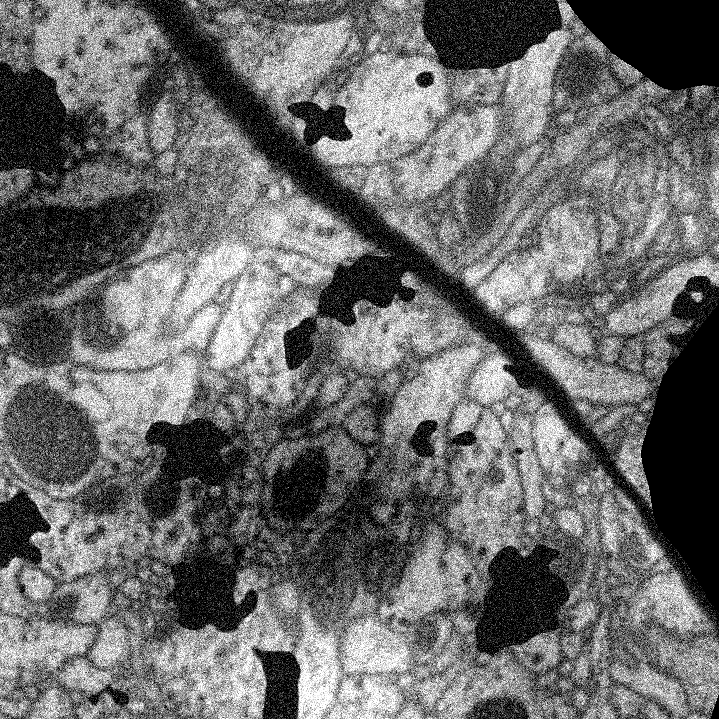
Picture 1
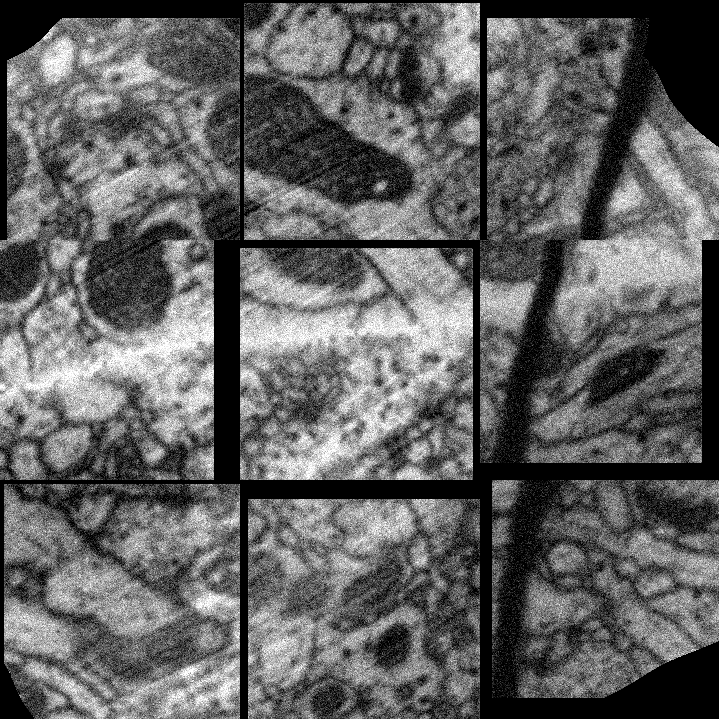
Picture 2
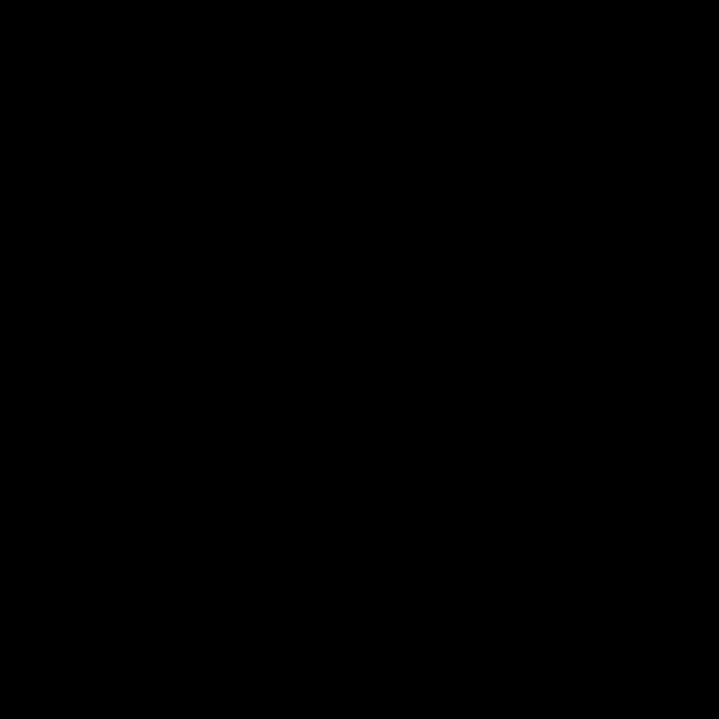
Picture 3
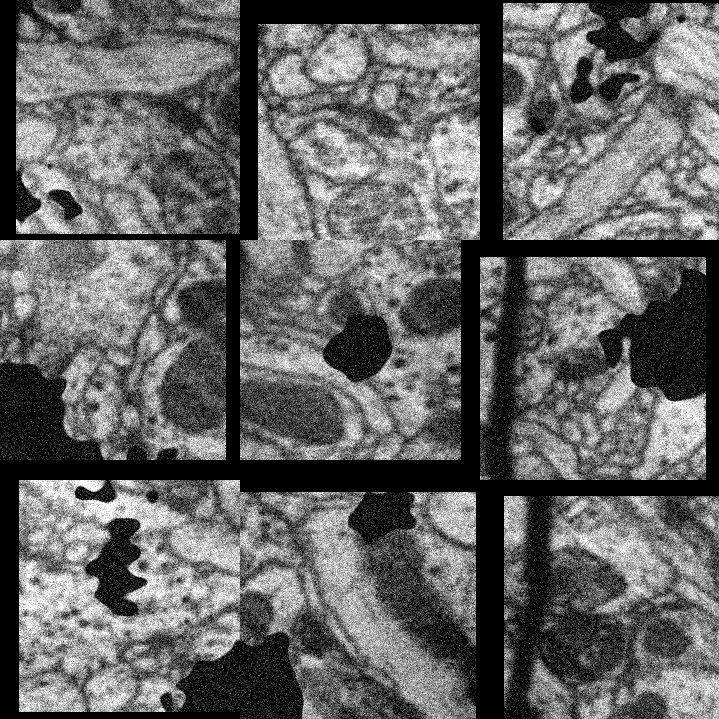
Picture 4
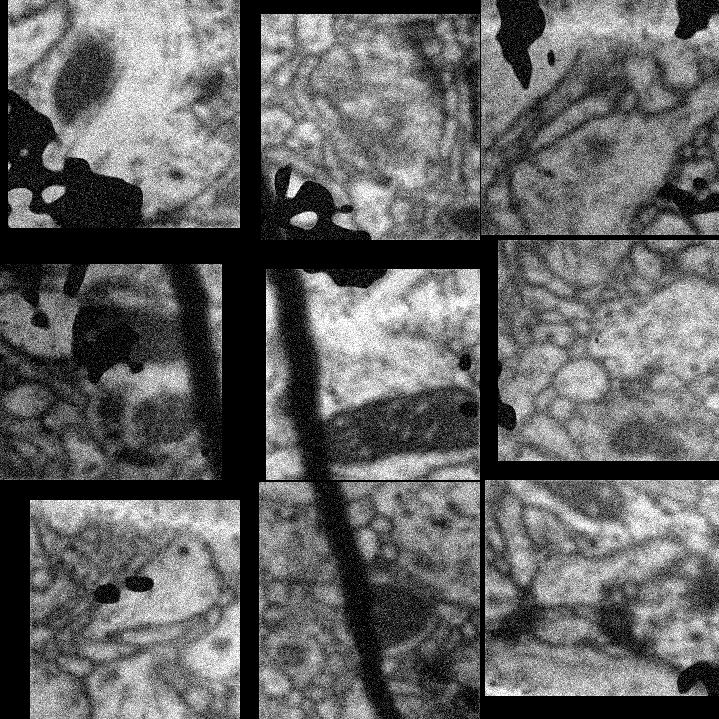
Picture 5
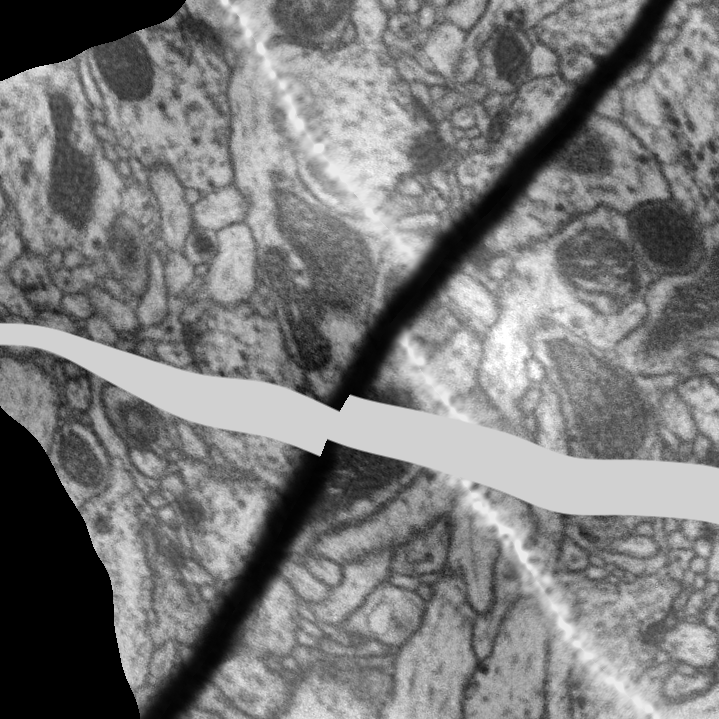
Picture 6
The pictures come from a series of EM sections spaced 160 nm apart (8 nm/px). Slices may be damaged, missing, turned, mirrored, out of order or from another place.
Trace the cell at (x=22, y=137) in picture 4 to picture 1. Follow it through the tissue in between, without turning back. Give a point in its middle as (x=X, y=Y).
(x=576, y=338)

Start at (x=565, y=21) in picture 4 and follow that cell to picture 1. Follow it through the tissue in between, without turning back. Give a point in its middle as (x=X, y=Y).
(x=364, y=421)

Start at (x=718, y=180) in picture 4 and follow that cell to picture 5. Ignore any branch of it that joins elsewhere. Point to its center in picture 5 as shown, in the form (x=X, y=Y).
(x=582, y=381)

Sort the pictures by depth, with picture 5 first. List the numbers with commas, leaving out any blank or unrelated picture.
5, 6, 1, 2, 4

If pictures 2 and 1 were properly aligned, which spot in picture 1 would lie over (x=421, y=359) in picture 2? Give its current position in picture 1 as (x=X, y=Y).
(x=292, y=315)

